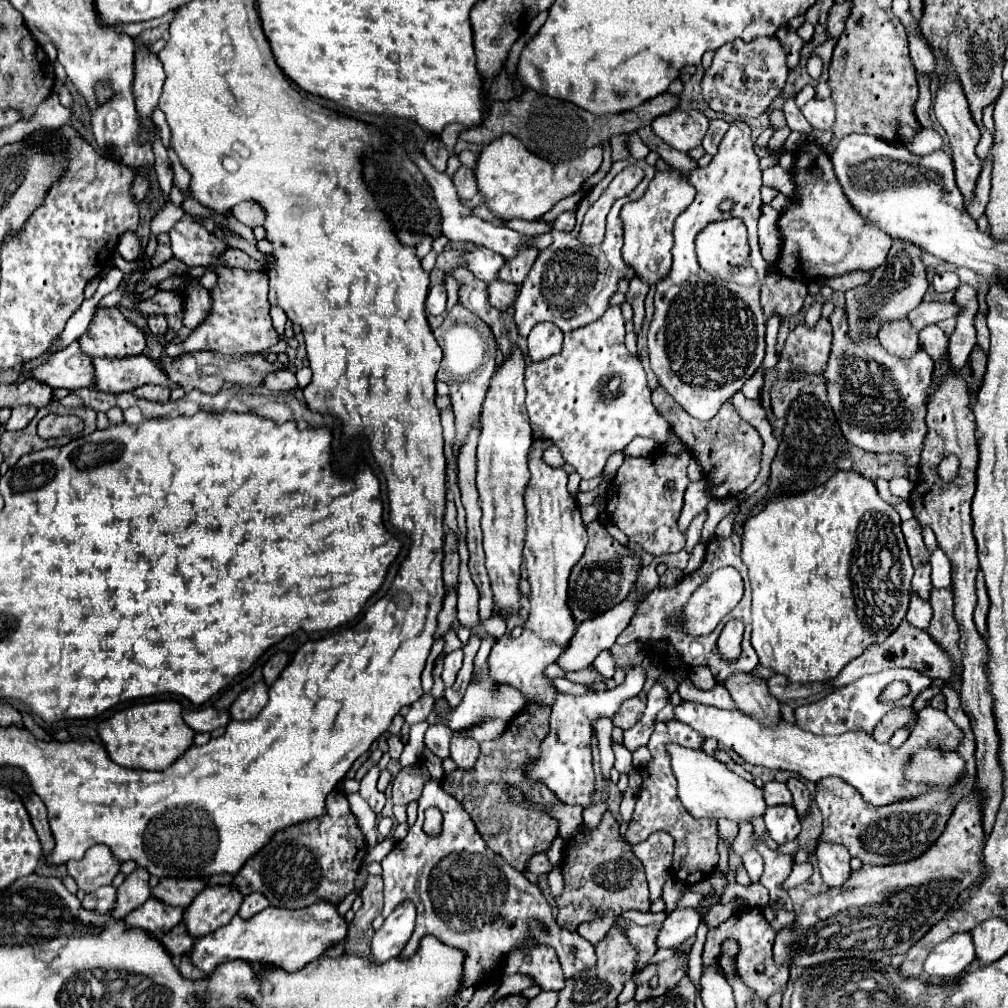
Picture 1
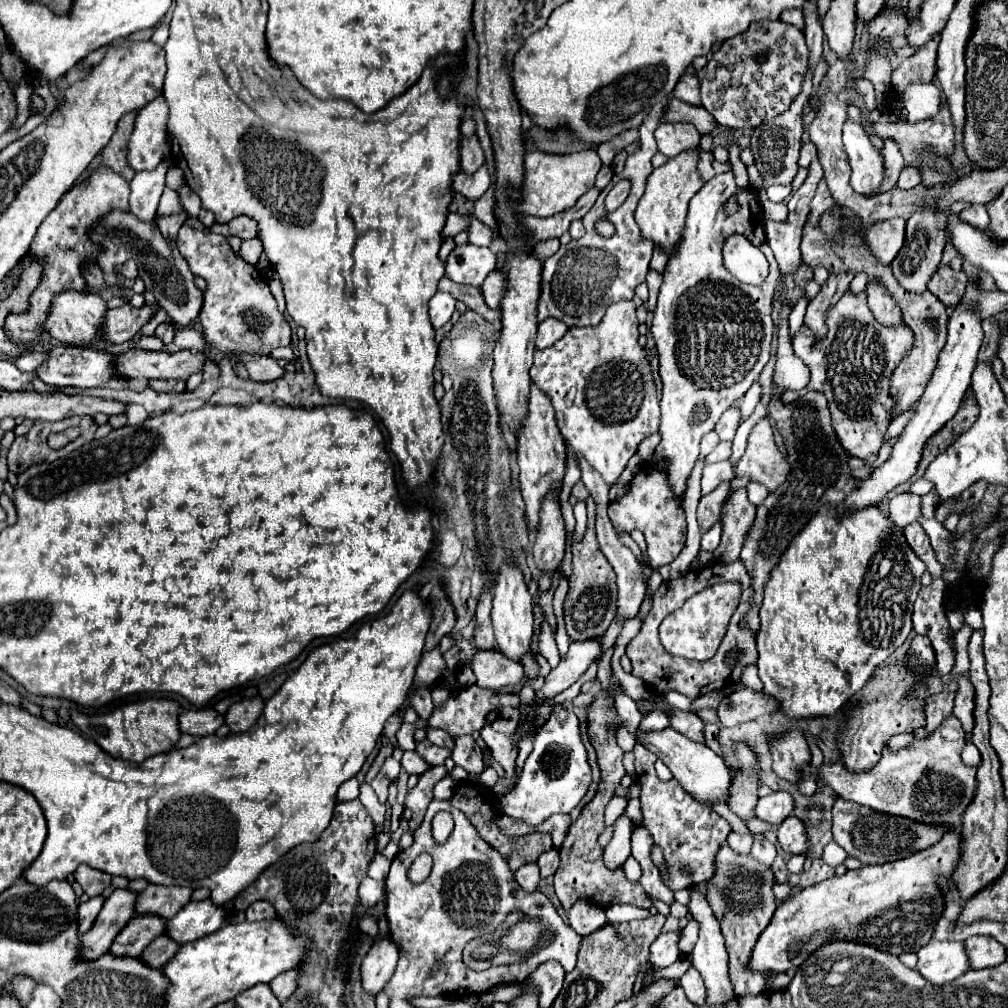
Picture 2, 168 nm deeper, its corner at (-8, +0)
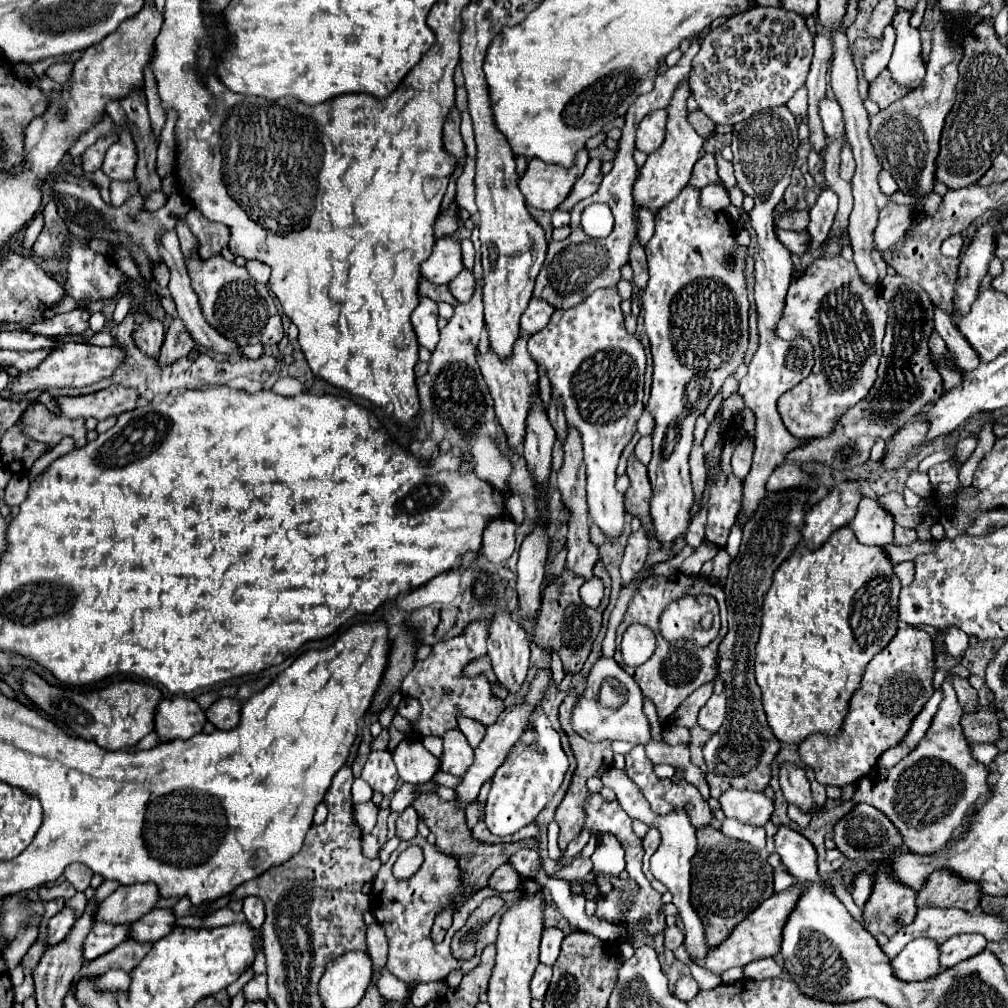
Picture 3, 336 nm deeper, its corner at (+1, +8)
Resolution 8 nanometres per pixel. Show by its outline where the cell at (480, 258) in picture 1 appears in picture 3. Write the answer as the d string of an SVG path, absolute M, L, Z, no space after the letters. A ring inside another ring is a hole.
M453 238L437 240L431 256L419 266L421 278L433 284L449 284L461 270L461 246Z

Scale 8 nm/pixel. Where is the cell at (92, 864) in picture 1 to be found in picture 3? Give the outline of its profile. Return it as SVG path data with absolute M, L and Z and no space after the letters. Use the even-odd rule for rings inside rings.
M71 864L71 866L67 866L65 868L65 874L63 874L71 884L73 884L73 888L77 890L77 892L83 892L87 886L89 886L89 882L91 882L91 876L93 876L93 872L91 872L91 868L87 868L85 864Z

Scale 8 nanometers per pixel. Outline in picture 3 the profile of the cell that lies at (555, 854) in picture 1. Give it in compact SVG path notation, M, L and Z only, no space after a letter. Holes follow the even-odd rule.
M523 848L523 850L515 852L515 854L509 858L509 864L511 864L519 874L531 876L531 878L533 878L535 882L539 882L541 886L547 884L547 876L543 874L541 858L539 858L539 852L537 852L537 850Z

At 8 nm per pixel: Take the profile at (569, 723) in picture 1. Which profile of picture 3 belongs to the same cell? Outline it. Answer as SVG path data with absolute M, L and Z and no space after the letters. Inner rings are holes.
M539 714L535 718L535 732L525 732L521 740L511 748L505 762L497 768L491 790L485 806L485 824L495 836L509 836L531 824L533 818L545 808L545 804L553 798L555 790L561 786L563 776L569 768L567 756L561 748L559 734L553 730L549 718ZM533 738L541 738L541 748L533 742Z

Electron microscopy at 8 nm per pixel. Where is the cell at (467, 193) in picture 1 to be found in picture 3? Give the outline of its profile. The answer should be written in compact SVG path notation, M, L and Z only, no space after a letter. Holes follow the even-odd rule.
M451 108L451 112L445 118L445 126L443 126L443 142L445 142L445 150L449 154L453 154L455 158L465 158L465 144L461 140L459 124L461 124L459 110Z

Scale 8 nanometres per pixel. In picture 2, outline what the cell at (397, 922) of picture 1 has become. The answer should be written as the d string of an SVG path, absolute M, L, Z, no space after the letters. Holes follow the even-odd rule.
M390 938L378 940L370 948L370 952L366 954L360 966L362 984L368 992L378 994L384 988L384 984L392 978L392 972L396 970L398 956L400 956L400 948L396 948L396 944L392 944Z

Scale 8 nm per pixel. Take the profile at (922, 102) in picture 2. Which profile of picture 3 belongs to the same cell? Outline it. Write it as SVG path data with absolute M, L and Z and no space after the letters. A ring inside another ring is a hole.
M897 10L893 16L896 42L887 68L892 78L895 78L899 84L915 90L923 82L925 62L923 58L919 58L921 56L919 30L909 26L909 18L911 12L907 10Z

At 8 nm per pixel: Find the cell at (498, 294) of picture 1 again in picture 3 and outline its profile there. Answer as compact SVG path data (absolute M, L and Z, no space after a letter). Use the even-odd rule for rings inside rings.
M459 272L459 276L455 276L455 280L449 282L449 292L453 294L453 298L457 302L469 302L471 296L473 296L473 290L475 290L475 278L473 278L473 272Z

